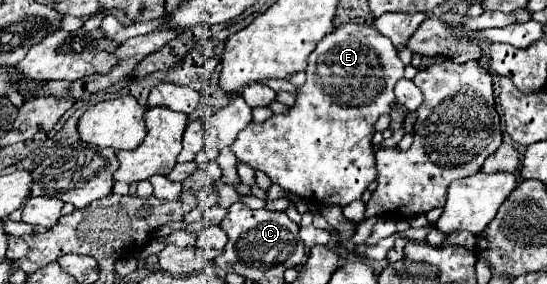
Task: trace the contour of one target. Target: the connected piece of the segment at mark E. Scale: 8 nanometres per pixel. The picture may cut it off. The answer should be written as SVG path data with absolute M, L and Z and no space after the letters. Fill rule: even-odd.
M353 23L341 25L327 35L307 61L307 81L297 89L295 105L291 105L285 115L271 115L259 125L251 123L243 133L239 133L231 149L239 161L247 163L255 171L263 171L269 175L271 183L301 195L307 203L345 207L347 203L361 199L363 191L377 177L371 145L375 131L373 125L381 115L391 113L391 105L395 103L393 87L403 77L405 65L387 37L379 35L373 27Z

